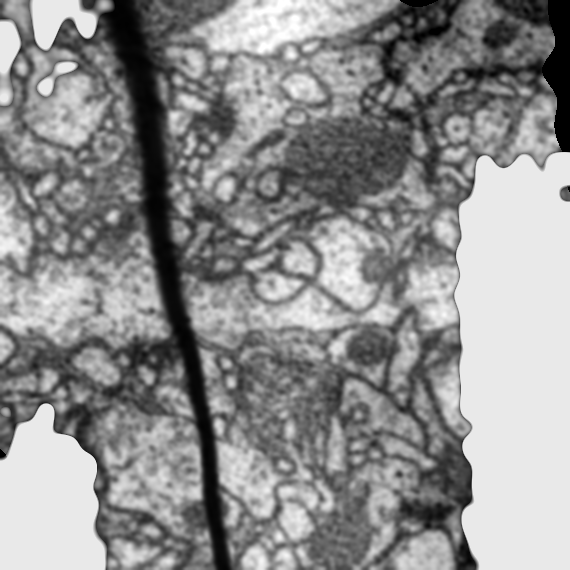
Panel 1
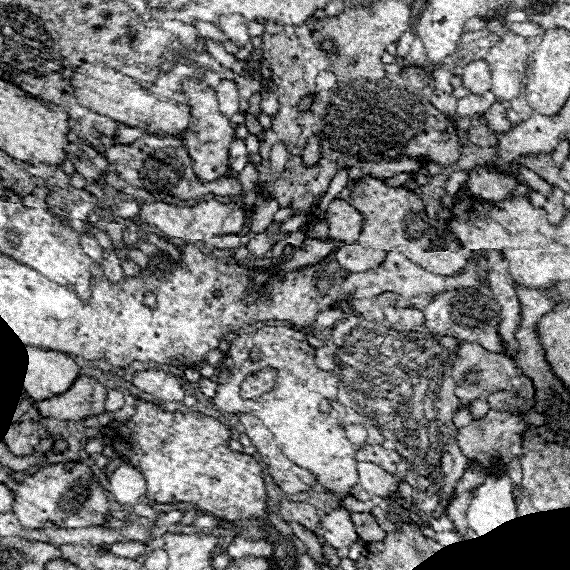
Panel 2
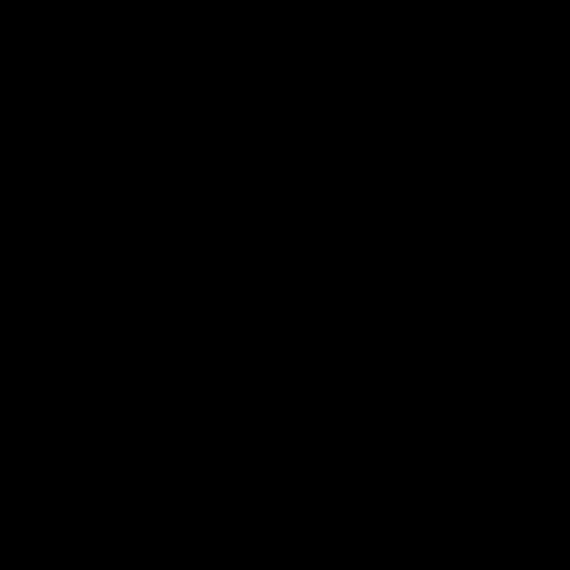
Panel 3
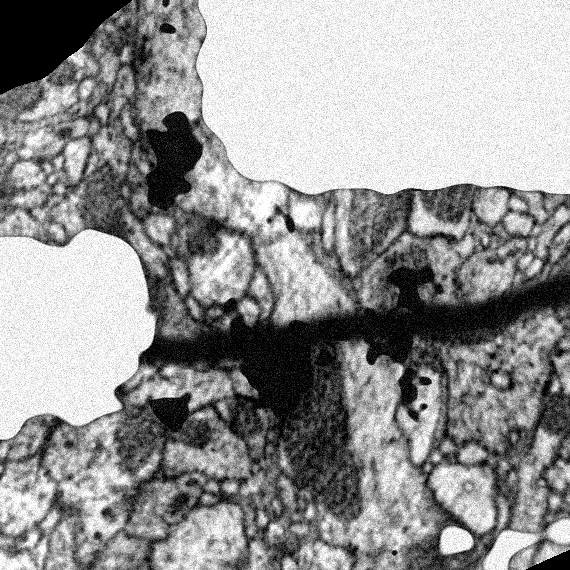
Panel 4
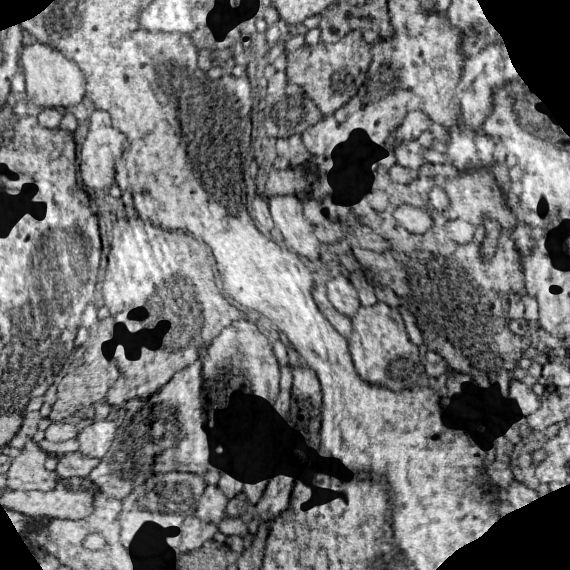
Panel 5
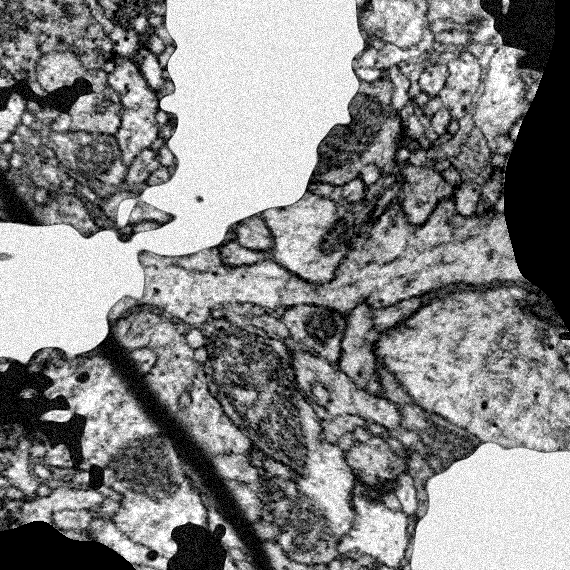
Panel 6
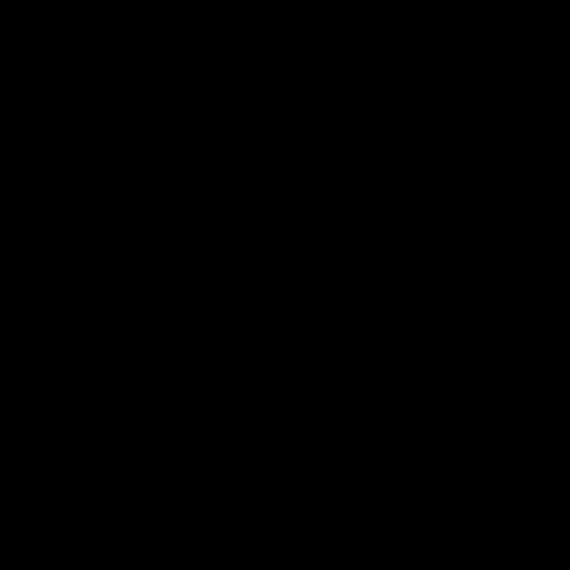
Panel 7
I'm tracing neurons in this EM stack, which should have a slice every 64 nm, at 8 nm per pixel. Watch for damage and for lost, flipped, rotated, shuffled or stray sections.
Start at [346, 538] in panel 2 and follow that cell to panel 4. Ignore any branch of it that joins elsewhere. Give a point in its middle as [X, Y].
[516, 224]

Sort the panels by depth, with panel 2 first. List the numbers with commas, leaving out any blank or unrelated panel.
2, 1, 6, 5, 4

